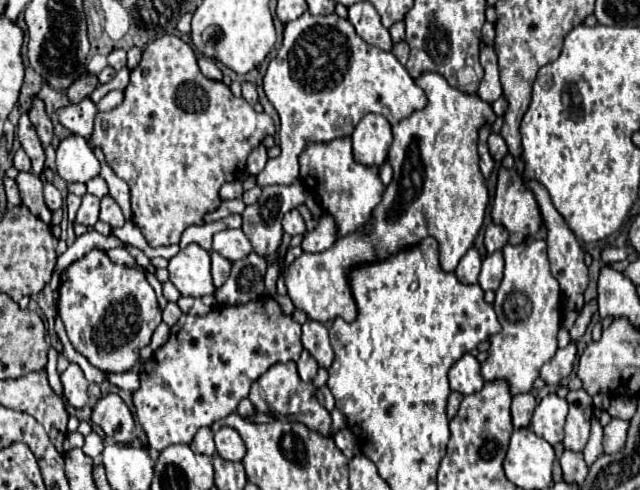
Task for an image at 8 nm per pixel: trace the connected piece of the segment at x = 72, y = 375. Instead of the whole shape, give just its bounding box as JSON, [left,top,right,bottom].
[61,363,89,409]

